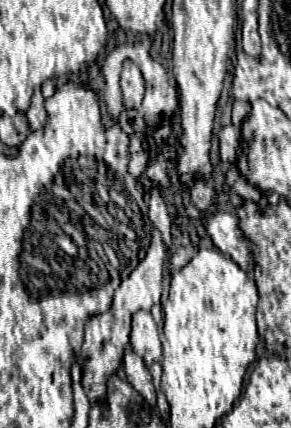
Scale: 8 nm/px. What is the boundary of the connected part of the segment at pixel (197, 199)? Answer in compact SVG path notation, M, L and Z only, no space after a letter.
M204 181L194 183L194 187L190 189L190 197L192 197L192 205L198 207L198 211L208 211L208 207L212 205L214 199L214 189L210 189Z

